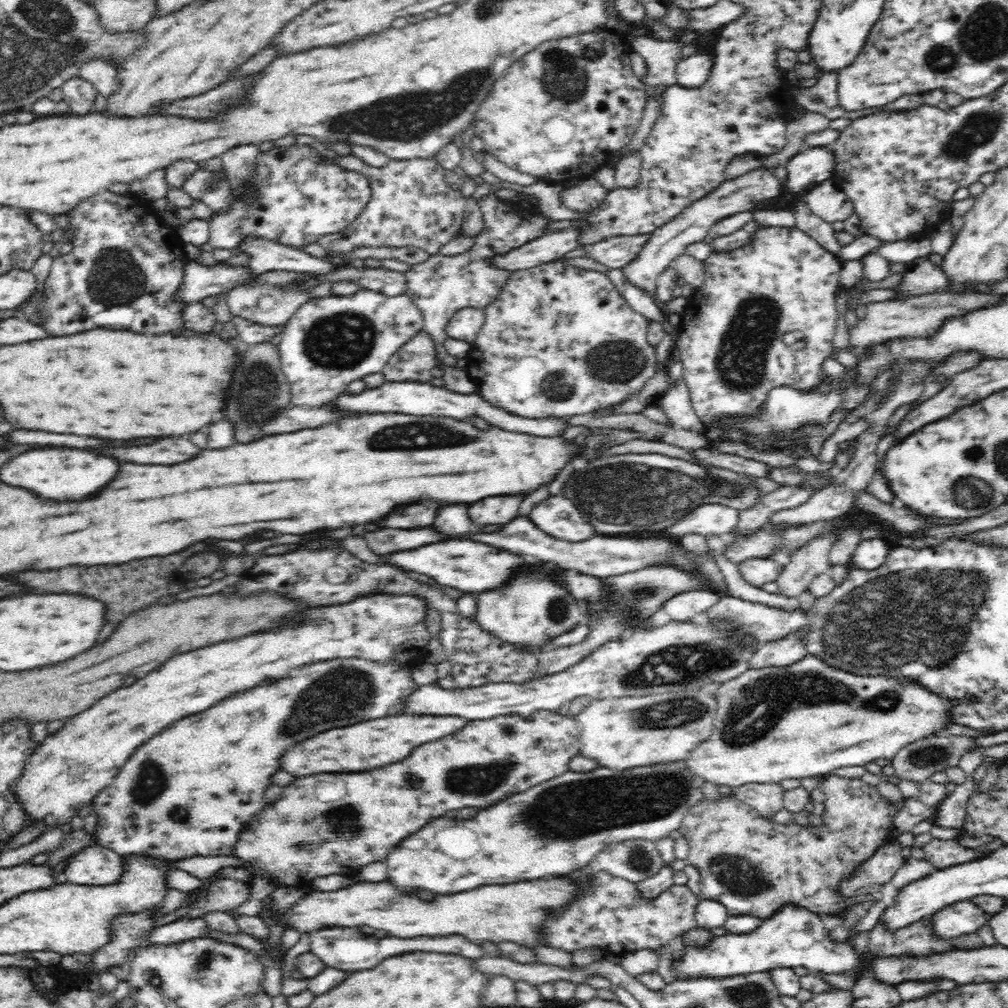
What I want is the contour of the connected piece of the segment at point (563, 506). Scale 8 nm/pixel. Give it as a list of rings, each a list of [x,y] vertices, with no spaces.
[[[552,496],[542,500],[532,510],[530,516],[540,530],[548,532],[554,538],[580,542],[596,534],[594,528],[576,510],[576,506],[562,496]]]

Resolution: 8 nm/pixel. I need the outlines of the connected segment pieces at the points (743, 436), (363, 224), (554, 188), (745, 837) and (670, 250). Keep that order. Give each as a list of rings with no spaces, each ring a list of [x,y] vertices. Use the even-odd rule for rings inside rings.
[[[766,227],[750,244],[731,251],[713,252],[704,263],[705,283],[680,314],[674,348],[679,350],[683,380],[692,408],[702,424],[716,428],[720,440],[752,444],[756,440],[754,436],[724,420],[762,416],[762,406],[778,386],[790,386],[804,394],[816,392],[824,372],[822,364],[832,356],[832,338],[838,326],[840,312],[836,309],[836,298],[842,290],[839,281],[842,262],[798,228]],[[796,332],[806,338],[802,348],[786,342],[786,334]]]
[[[354,153],[323,158],[324,163],[348,171],[361,172],[370,179],[371,199],[363,211],[344,230],[318,236],[316,242],[326,251],[350,252],[358,246],[404,248],[418,246],[436,255],[438,250],[461,234],[466,198],[444,182],[444,169],[435,159],[390,160],[387,166],[369,166]]]
[[[483,170],[479,175],[481,180],[490,185],[502,185],[503,188],[515,190],[523,195],[538,197],[539,206],[537,210],[541,213],[541,216],[547,218],[547,220],[580,220],[580,213],[566,207],[562,202],[560,192],[562,192],[564,188],[561,184],[538,180],[530,186],[520,186],[520,184],[502,182],[502,180],[498,180],[494,174],[486,170]]]
[[[830,774],[822,779],[825,794],[825,827],[804,828],[774,823],[760,816],[754,808],[738,797],[724,795],[717,799],[702,799],[686,814],[679,832],[688,843],[686,863],[700,872],[699,898],[723,904],[732,915],[744,914],[767,919],[784,903],[794,903],[814,913],[832,914],[843,907],[835,888],[841,878],[849,875],[864,860],[891,839],[894,816],[902,810],[904,798],[888,801],[878,787],[861,778],[846,778]]]
[[[756,169],[747,172],[733,179],[728,179],[708,193],[704,198],[696,200],[688,208],[684,208],[674,220],[664,224],[651,234],[651,238],[646,242],[646,246],[639,252],[638,258],[634,258],[630,264],[623,268],[625,279],[634,287],[647,292],[650,296],[656,297],[656,282],[658,276],[666,270],[671,263],[687,254],[686,247],[690,244],[702,242],[709,236],[711,226],[720,222],[728,216],[740,214],[740,212],[751,212],[764,209],[774,198],[784,195],[783,184],[768,169]]]

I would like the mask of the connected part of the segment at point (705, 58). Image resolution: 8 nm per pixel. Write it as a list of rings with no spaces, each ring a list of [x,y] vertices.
[[[703,45],[700,53],[680,60],[677,64],[677,84],[682,88],[700,88],[710,76],[714,55],[710,45]]]

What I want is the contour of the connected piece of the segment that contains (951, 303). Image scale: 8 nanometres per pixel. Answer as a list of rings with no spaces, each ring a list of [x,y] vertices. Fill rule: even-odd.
[[[948,290],[939,291],[934,294],[922,294],[922,296],[912,296],[905,300],[888,300],[884,302],[872,302],[866,304],[866,316],[859,318],[856,326],[851,329],[850,344],[883,344],[898,337],[907,338],[932,338],[938,334],[938,330],[950,320],[950,318],[960,318],[966,316],[974,310],[980,308],[990,308],[990,306],[1000,306],[1004,302],[1004,294],[956,294]]]

